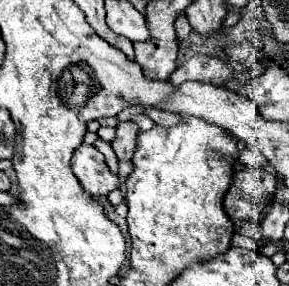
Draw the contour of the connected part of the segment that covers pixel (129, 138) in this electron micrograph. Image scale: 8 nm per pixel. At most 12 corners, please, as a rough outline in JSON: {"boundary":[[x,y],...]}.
{"boundary":[[118,124],[110,146],[122,162],[132,160],[138,126]]}

